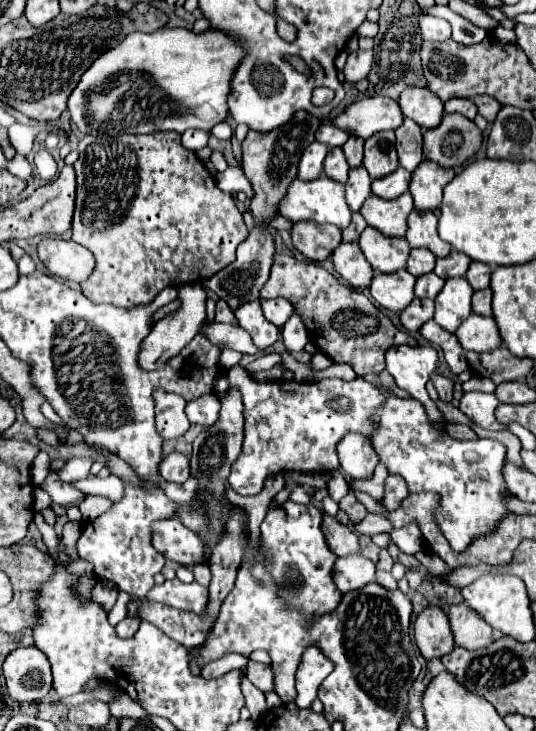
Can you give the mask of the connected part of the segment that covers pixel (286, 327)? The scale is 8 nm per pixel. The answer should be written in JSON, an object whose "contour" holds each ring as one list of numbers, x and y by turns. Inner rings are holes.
{"contour":[[293,314,281,328,283,332,283,342,285,342,285,348,289,352,297,352,297,350,303,350,306,344,309,342,308,332,301,322,301,318,297,314]]}

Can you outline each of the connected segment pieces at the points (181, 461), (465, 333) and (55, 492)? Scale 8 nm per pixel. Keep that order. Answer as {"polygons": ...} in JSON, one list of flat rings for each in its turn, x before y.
{"polygons":[[[171,452,159,466,161,476,171,482,185,482,189,478,189,458,181,452]],[[471,314,455,332,461,346,473,352,491,352,501,346,501,336,493,318]],[[51,472,41,486,51,494,51,500,55,504,75,504,83,498,83,494,71,484,57,484,51,488]]]}

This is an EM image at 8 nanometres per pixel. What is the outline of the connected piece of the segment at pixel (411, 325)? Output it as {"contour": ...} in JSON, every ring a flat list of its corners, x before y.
{"contour":[[415,298,407,310,401,312,401,324,409,330,409,332,417,332,425,322,429,322,433,318,435,306,433,300,429,298]]}

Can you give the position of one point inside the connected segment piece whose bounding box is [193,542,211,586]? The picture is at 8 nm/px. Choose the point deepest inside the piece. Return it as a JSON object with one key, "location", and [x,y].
{"location":[201,570]}

